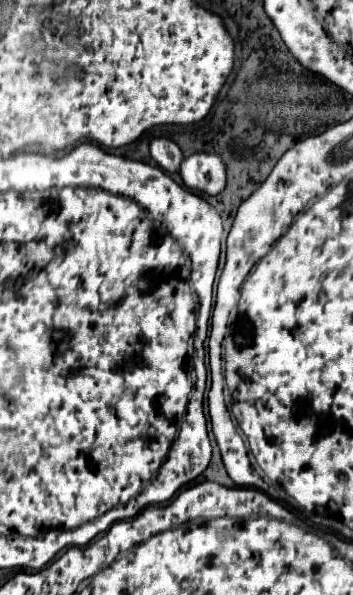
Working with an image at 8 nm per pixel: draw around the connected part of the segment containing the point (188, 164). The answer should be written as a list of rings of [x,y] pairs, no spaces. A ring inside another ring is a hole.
[[[195,152],[187,156],[181,162],[179,174],[187,188],[195,188],[197,192],[205,192],[211,196],[219,194],[225,188],[227,178],[227,170],[221,156],[209,152]]]

